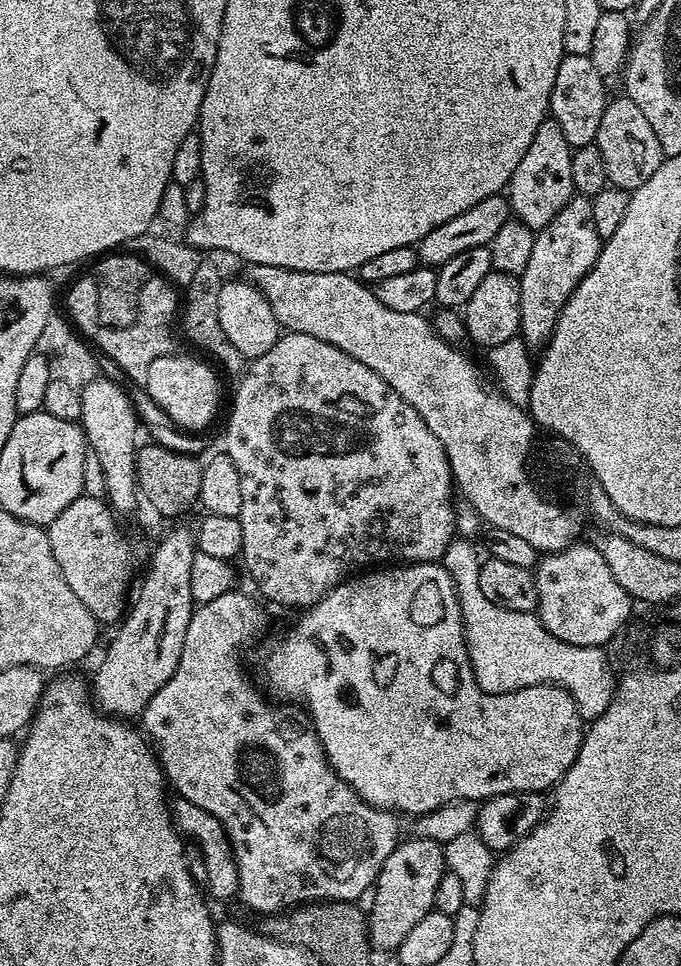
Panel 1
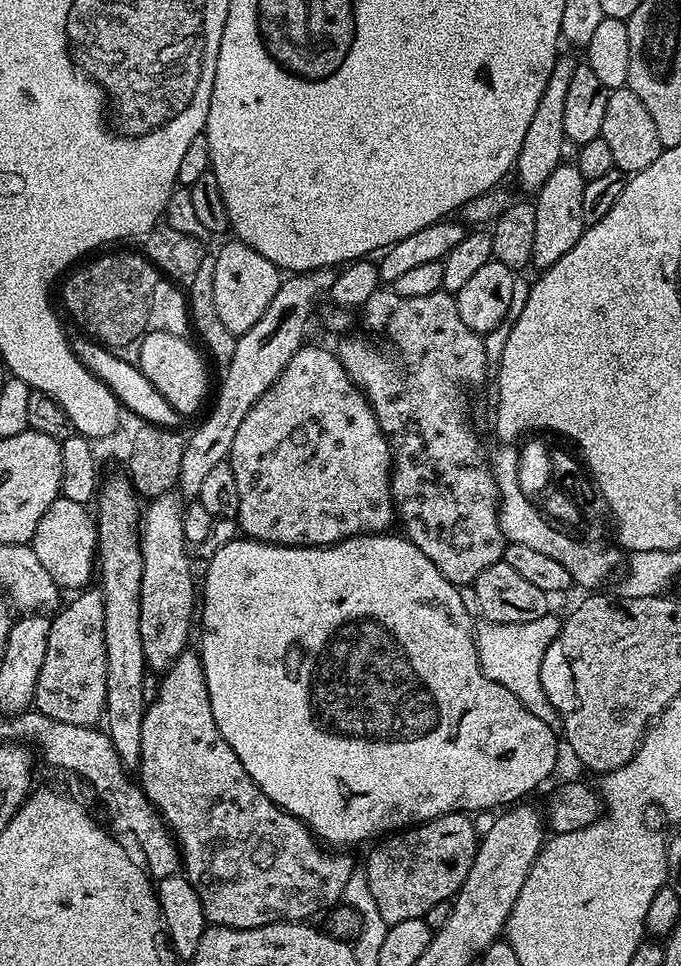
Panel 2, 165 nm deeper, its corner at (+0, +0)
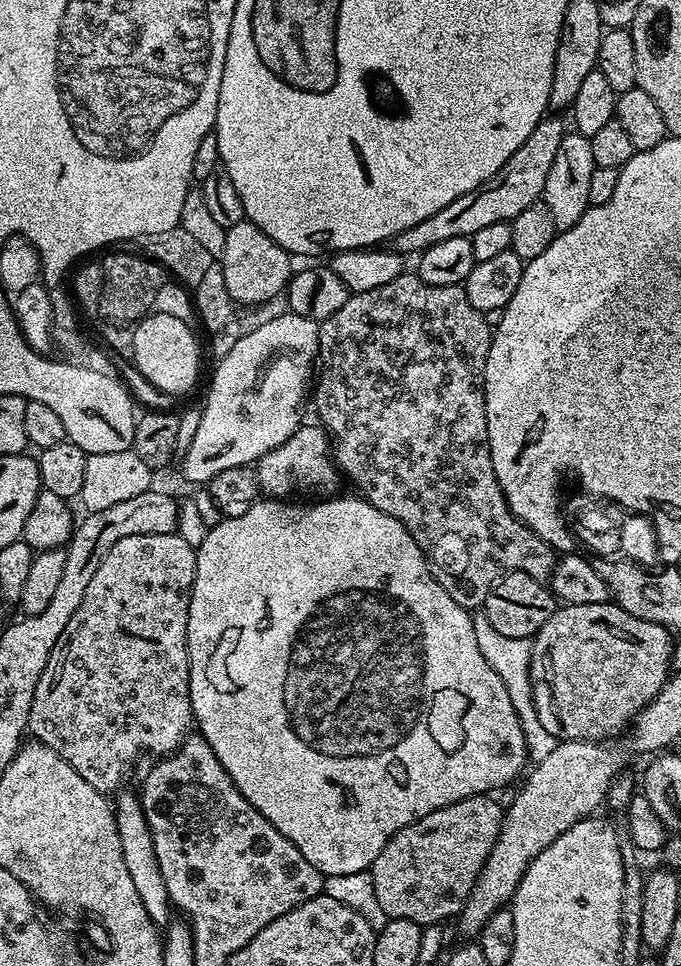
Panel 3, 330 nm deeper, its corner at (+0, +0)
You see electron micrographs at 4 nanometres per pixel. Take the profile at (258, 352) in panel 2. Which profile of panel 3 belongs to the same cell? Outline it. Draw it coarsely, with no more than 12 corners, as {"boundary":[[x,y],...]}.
{"boundary":[[545,115],[482,186],[393,236],[415,257],[511,222],[544,194],[566,127]]}

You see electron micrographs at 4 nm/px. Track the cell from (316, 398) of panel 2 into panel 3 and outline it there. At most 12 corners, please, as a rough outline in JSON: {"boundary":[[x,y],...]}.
{"boundary":[[305,423],[256,461],[265,497],[339,489],[323,427]]}

